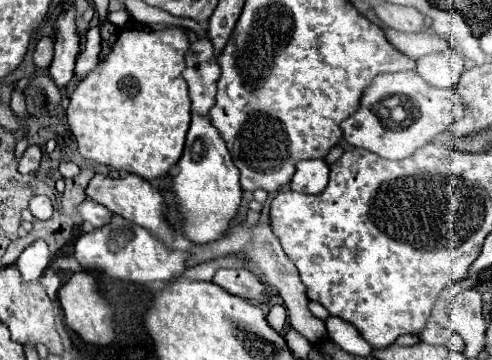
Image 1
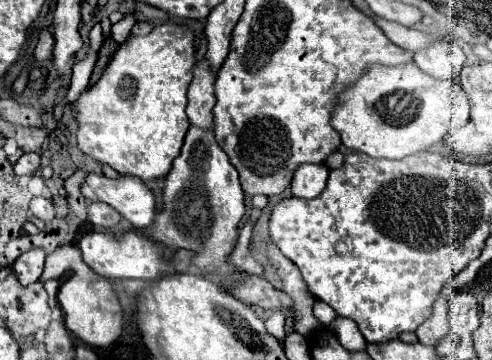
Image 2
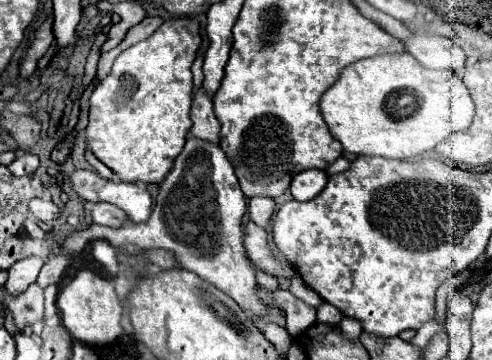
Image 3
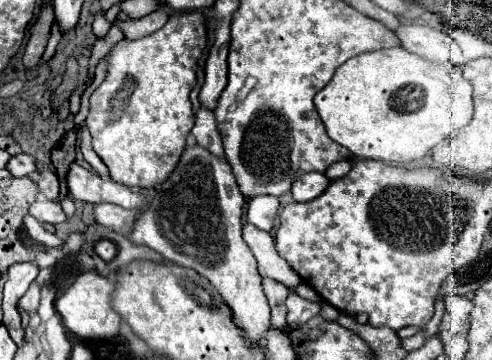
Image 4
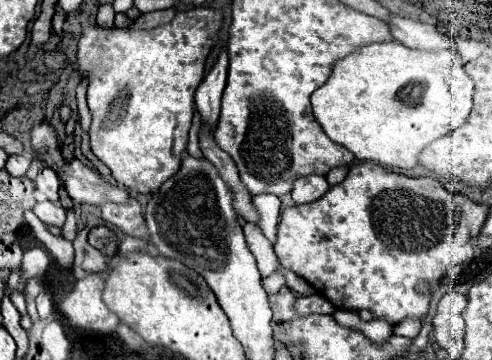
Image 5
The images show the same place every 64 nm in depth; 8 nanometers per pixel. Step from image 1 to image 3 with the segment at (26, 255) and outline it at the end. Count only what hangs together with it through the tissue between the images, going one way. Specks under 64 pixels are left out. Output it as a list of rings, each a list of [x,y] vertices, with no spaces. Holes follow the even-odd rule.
[[[36,256],[18,260],[16,264],[12,264],[12,268],[8,268],[8,280],[6,280],[6,286],[4,286],[6,292],[10,296],[22,294],[32,282],[36,282],[42,264],[44,264],[44,260],[36,258]]]

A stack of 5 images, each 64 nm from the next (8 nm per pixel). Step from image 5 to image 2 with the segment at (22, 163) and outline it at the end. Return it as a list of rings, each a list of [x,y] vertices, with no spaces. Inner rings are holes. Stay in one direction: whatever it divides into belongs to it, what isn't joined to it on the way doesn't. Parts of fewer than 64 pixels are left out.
[[[28,152],[28,154],[22,154],[20,160],[12,166],[14,172],[18,176],[24,176],[24,174],[34,174],[38,168],[40,168],[40,154],[38,152]]]

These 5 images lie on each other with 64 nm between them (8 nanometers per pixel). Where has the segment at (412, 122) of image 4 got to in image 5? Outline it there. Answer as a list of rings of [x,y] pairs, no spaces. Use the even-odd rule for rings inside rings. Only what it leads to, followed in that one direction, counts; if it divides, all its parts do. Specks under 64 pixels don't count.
[[[372,42],[336,60],[330,78],[314,90],[310,102],[314,116],[328,138],[346,146],[358,160],[412,170],[422,148],[460,128],[460,124],[468,120],[472,110],[472,92],[474,82],[466,74],[458,52],[426,52],[406,48],[398,42]]]

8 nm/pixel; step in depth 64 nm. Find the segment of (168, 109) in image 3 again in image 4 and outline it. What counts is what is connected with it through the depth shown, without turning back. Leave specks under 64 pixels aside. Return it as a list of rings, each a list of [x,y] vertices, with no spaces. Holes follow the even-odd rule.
[[[180,12],[170,16],[166,26],[140,40],[122,38],[106,56],[108,68],[104,82],[90,94],[90,114],[86,126],[92,134],[92,148],[108,166],[114,182],[130,188],[154,188],[162,184],[176,168],[186,136],[194,126],[190,92],[196,86],[196,70],[206,48],[206,18],[200,12]]]

